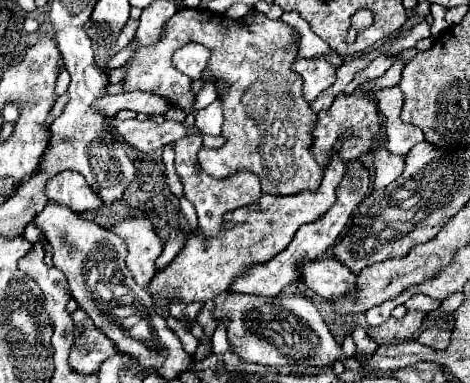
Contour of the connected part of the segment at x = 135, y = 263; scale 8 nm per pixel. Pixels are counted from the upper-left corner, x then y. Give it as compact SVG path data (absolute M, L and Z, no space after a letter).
M129 218L115 224L111 230L127 242L127 268L131 270L135 282L147 290L151 276L155 276L155 260L163 250L151 222L145 218Z

